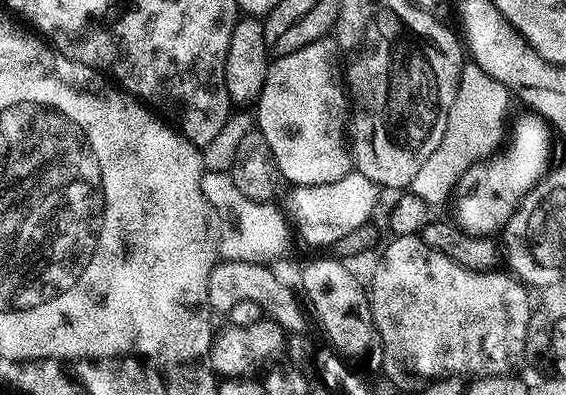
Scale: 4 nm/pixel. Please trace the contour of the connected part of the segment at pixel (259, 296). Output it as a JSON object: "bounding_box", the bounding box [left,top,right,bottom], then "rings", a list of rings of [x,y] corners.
{"bounding_box":[207,259,308,335],"rings":[[[225,259],[216,262],[215,268],[209,273],[209,281],[207,282],[207,306],[211,308],[212,312],[225,313],[241,301],[254,301],[257,305],[261,305],[266,318],[274,319],[277,325],[281,325],[284,333],[290,335],[304,334],[308,330],[306,328],[307,317],[303,313],[304,308],[296,292],[294,290],[291,292],[269,268],[270,266],[250,263],[249,261]]]}

